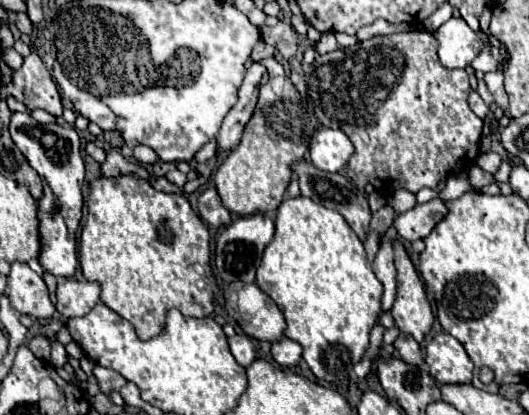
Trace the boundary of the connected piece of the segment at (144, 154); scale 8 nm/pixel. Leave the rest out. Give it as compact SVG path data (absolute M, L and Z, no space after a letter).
M138 145L134 148L133 158L144 165L153 164L159 160L155 151L145 145Z

